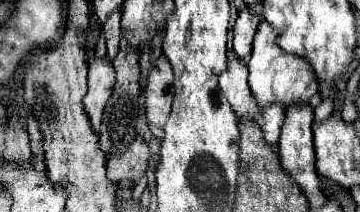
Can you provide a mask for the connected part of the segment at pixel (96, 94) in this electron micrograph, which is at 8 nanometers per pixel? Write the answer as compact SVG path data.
M91 59L89 63L89 91L83 97L85 113L89 115L91 127L97 133L101 125L103 107L113 91L113 65L107 59Z

